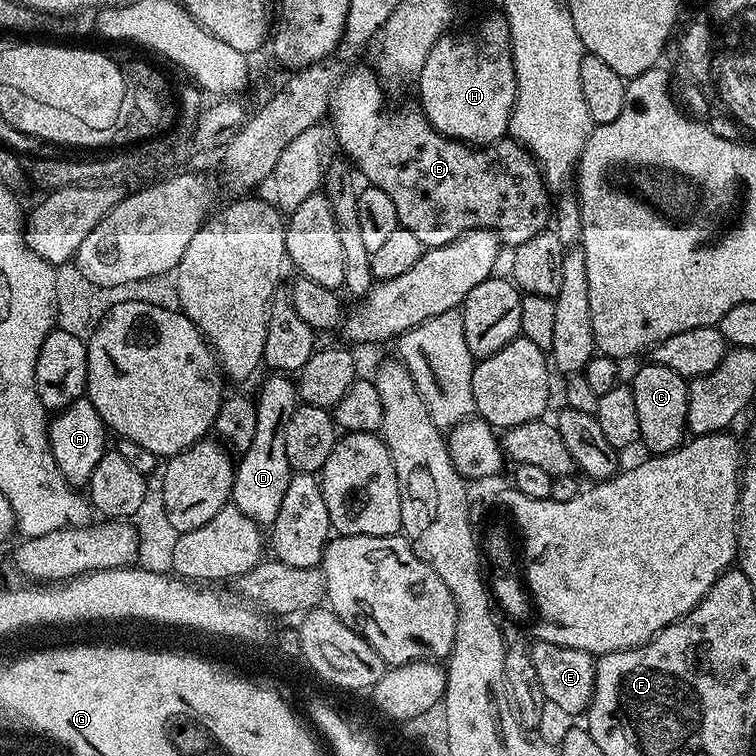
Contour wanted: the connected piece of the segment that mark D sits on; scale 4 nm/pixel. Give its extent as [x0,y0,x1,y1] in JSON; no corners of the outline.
[231,374,298,526]

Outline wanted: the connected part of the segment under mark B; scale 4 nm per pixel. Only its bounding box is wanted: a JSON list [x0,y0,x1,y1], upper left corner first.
[328,68,554,249]

